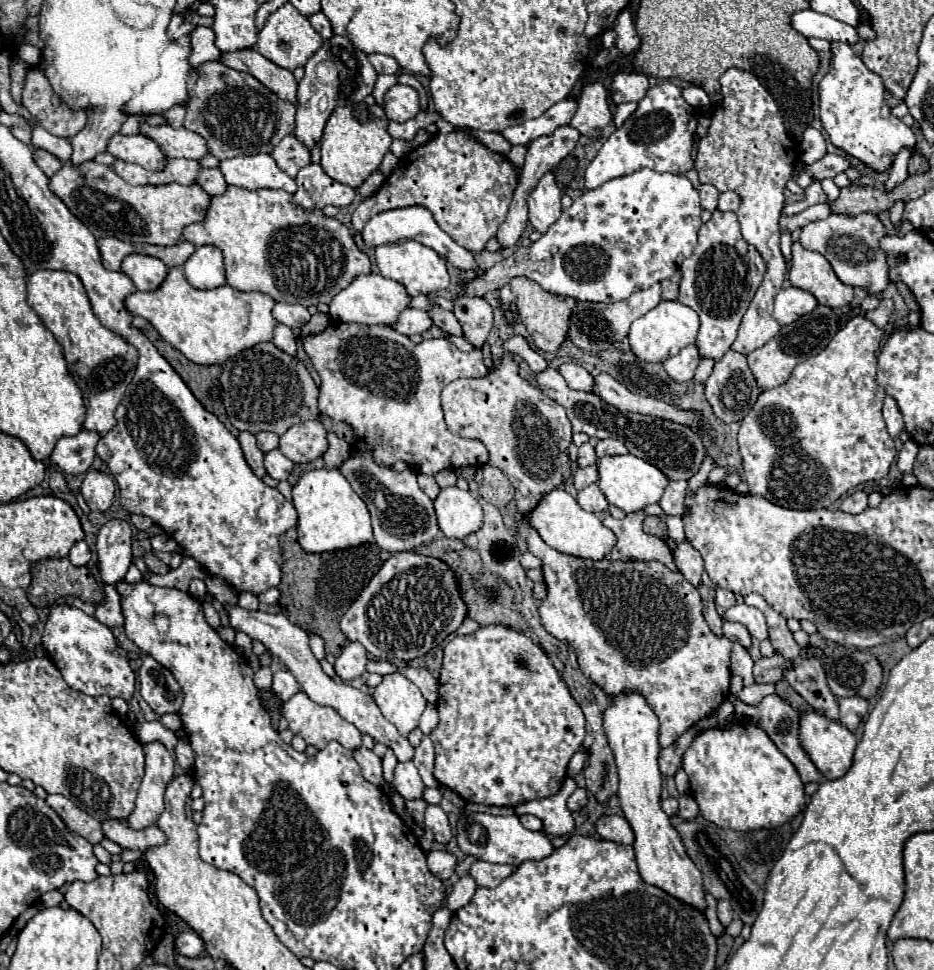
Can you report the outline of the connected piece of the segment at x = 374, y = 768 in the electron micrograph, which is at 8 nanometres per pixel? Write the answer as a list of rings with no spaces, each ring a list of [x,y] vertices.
[[[360,746],[354,750],[354,760],[360,764],[362,768],[362,776],[376,784],[376,786],[384,786],[384,778],[382,778],[382,760],[368,748]]]

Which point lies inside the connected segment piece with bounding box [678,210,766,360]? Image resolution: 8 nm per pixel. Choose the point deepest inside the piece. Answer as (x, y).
(719, 280)

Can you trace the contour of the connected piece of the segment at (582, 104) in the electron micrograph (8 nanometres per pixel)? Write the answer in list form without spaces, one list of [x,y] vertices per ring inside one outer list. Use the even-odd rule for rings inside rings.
[[[586,84],[578,96],[578,110],[574,118],[570,120],[570,126],[574,126],[584,136],[598,136],[612,120],[608,90],[600,84]]]

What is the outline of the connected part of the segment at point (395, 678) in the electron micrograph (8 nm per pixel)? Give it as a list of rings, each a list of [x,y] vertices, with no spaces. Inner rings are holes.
[[[400,672],[382,676],[382,682],[376,686],[372,696],[382,714],[402,736],[408,736],[408,732],[418,726],[418,720],[426,708],[426,700],[418,686]]]

